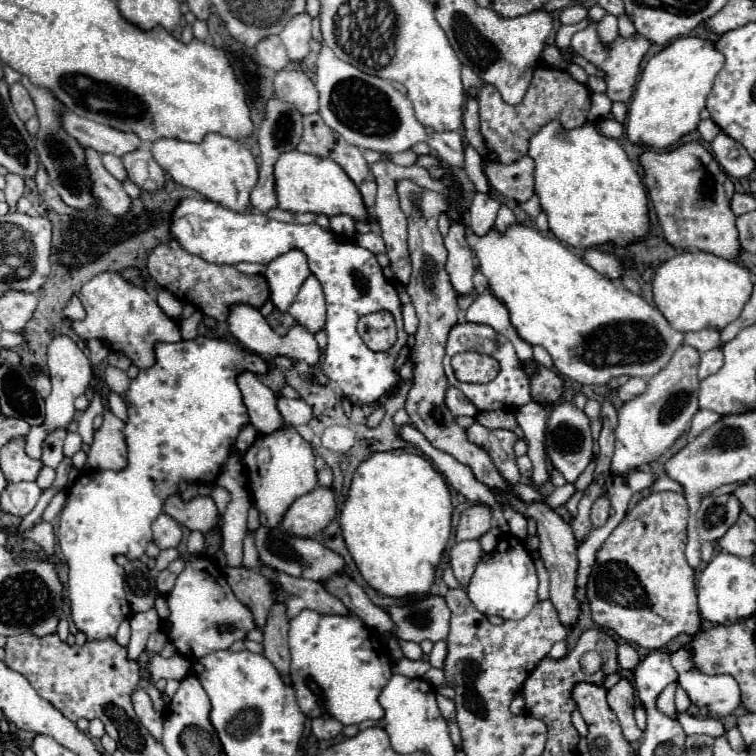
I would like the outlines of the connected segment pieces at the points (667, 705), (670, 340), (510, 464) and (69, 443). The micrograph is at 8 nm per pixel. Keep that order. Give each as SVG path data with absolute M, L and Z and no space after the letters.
M670 683L670 685L660 693L660 697L658 697L658 701L656 701L656 707L658 707L664 715L668 715L670 719L678 719L678 711L676 711L676 707L674 707L674 691L676 691L676 683Z
M512 225L504 235L492 229L484 237L468 233L466 239L480 261L480 271L488 279L492 293L508 307L518 335L530 345L542 345L550 353L560 375L582 385L606 385L620 375L650 379L668 365L674 351L684 341L684 333L672 329L654 305L648 305L640 295L594 271L554 237L544 237L524 225Z
M474 423L472 427L468 427L468 439L472 443L476 443L478 447L482 447L494 461L494 465L498 467L498 471L504 475L504 479L508 483L518 483L520 473L516 469L516 457L514 457L514 443L518 439L518 435L510 429L486 429L480 423Z
M70 433L66 435L66 441L64 441L64 455L66 457L72 457L76 451L80 451L82 447L82 437L78 433Z

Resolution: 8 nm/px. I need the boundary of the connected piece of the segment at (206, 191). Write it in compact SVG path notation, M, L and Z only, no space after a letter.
M206 135L202 143L180 143L176 139L160 139L152 143L152 155L172 179L188 189L198 191L206 199L222 205L224 209L246 213L250 211L250 193L258 179L258 167L252 153L236 139L224 135Z

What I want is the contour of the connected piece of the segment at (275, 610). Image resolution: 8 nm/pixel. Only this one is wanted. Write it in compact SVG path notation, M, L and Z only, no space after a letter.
M274 601L268 621L264 625L264 655L282 673L284 681L290 683L290 651L288 651L288 617L282 601Z

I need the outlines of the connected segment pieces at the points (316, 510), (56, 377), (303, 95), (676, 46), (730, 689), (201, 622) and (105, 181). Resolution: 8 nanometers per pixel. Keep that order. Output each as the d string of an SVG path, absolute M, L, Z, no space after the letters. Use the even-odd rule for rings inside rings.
M316 487L292 503L282 519L282 529L294 537L314 537L336 515L336 501L332 489Z
M56 335L48 345L48 375L52 381L52 393L46 399L46 417L42 425L36 425L30 429L26 437L26 453L34 459L42 457L42 443L48 433L56 429L66 429L70 421L74 419L74 399L78 395L84 395L90 381L92 381L92 367L88 357L82 353L82 349L68 337L68 335Z
M282 69L276 73L274 89L280 99L288 99L288 103L296 103L302 115L318 111L318 89L308 73L302 69Z
M678 37L668 43L646 63L636 85L632 105L628 107L628 139L652 149L664 149L694 131L700 123L700 111L706 107L706 97L712 91L714 77L722 67L724 55L708 39Z
M680 649L670 653L672 665L678 671L678 685L688 693L690 701L698 707L706 707L710 715L724 719L732 715L740 705L738 683L730 675L704 675L690 661L690 653Z
M194 557L192 561L186 561L184 571L176 577L174 589L168 593L168 609L170 625L166 635L176 651L188 659L228 649L234 641L244 639L252 629L256 629L250 607L236 599L224 575L208 557ZM222 627L226 627L226 631L222 631Z
M84 147L84 155L86 169L92 181L92 197L96 199L98 207L110 211L112 215L124 215L124 211L128 211L130 207L130 197L122 189L122 183L106 171L98 151L94 151L92 147Z

